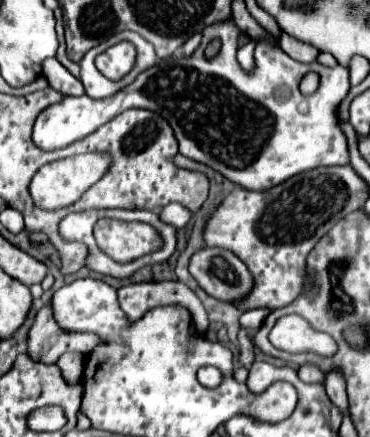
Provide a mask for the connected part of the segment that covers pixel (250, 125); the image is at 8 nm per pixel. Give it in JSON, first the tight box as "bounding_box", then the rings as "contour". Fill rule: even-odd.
{"bounding_box":[33,20,349,190],"contour":[[[227,20],[223,24],[215,24],[211,28],[205,28],[203,42],[189,58],[167,58],[161,60],[155,68],[149,68],[141,72],[135,82],[119,90],[117,94],[95,100],[87,94],[83,96],[63,96],[61,102],[47,106],[35,120],[33,126],[33,142],[43,150],[55,150],[73,144],[75,140],[81,140],[83,136],[95,132],[95,128],[107,124],[117,114],[129,110],[129,108],[145,108],[151,112],[161,114],[171,128],[175,130],[175,138],[179,142],[179,154],[201,162],[215,172],[223,174],[233,184],[239,184],[245,190],[267,190],[283,180],[313,170],[317,166],[341,166],[349,164],[349,150],[347,150],[347,138],[337,124],[335,109],[339,102],[349,92],[349,70],[343,66],[327,67],[315,64],[319,87],[313,94],[301,94],[299,82],[308,72],[313,72],[313,64],[303,64],[293,58],[289,58],[279,46],[275,46],[275,62],[269,62],[267,68],[253,68],[251,72],[245,72],[235,54],[237,54],[237,36],[240,30],[235,28],[233,20]],[[211,40],[219,40],[221,48],[213,58],[205,56],[205,48]]]}

